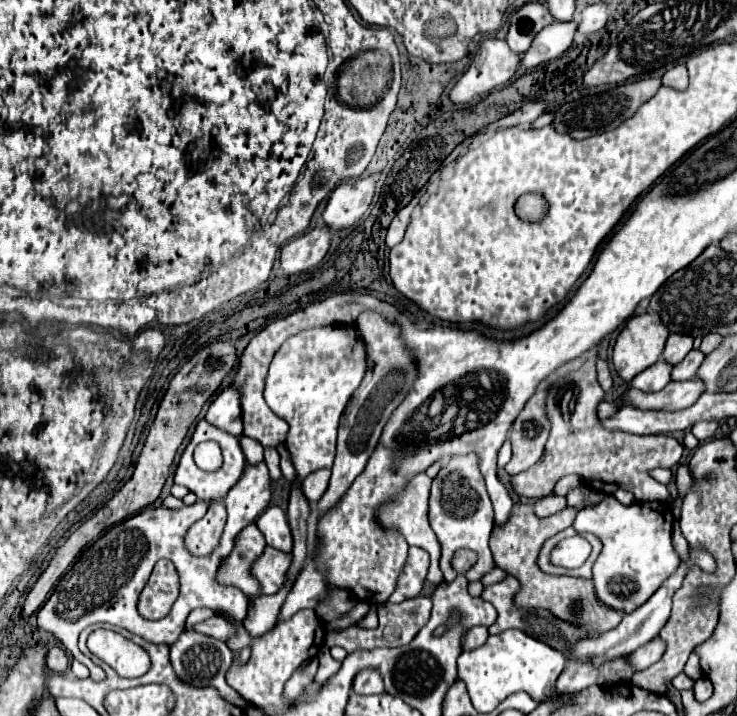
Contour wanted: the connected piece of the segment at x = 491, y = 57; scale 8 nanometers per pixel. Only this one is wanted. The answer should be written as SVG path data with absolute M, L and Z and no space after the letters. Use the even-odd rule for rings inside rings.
M494 37L484 39L472 59L472 65L452 87L452 103L470 103L478 95L508 85L518 69L518 63L520 55L510 51L506 41Z

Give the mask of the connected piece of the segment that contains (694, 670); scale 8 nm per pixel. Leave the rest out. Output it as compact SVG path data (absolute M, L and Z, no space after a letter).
M692 653L690 657L688 657L688 663L686 663L686 667L684 667L684 673L692 679L692 681L696 681L696 679L700 679L702 677L702 669L700 669L700 657L696 655L696 653Z

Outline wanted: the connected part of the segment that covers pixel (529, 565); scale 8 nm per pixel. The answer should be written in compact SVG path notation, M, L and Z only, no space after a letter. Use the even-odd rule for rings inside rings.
M514 505L510 519L504 525L494 527L492 537L490 537L490 551L494 555L496 565L520 581L520 589L514 595L516 607L548 609L554 617L564 619L566 623L572 623L576 627L584 627L588 631L588 637L594 637L594 635L600 635L600 633L606 633L614 627L618 627L622 621L622 613L604 605L596 597L596 591L594 591L594 585L590 579L576 579L576 577L566 577L566 575L562 575L562 577L546 575L536 565L540 545L548 537L570 527L580 509L582 509L582 505L564 507L562 511L546 517L546 519L540 519L534 515L532 505Z

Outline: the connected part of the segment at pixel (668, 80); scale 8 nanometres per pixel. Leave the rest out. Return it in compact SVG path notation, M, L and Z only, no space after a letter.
M680 63L680 65L672 67L670 71L666 71L664 77L662 77L662 83L674 87L676 91L684 91L688 87L688 71L686 65Z

